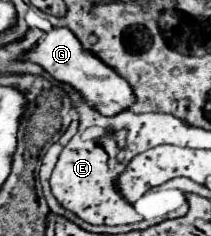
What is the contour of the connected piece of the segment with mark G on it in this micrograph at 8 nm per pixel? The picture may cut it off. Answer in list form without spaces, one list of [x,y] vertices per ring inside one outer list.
[[[54,28],[52,32],[46,32],[38,46],[26,54],[26,58],[40,64],[58,82],[74,86],[104,116],[116,116],[136,102],[136,94],[130,84],[114,68],[106,66],[94,52],[82,48],[82,42],[68,28]]]

